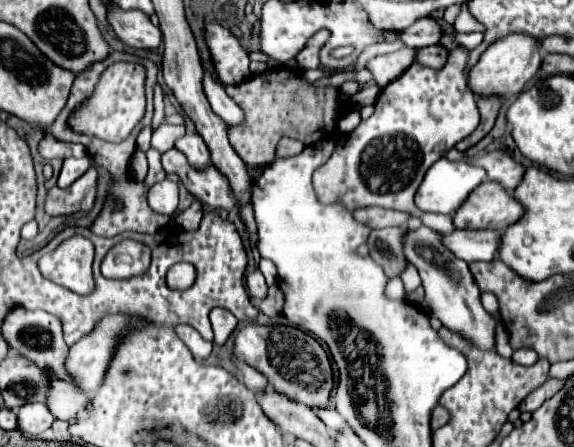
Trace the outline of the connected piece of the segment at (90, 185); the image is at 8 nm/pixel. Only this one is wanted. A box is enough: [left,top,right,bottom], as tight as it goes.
[44,168,98,216]

